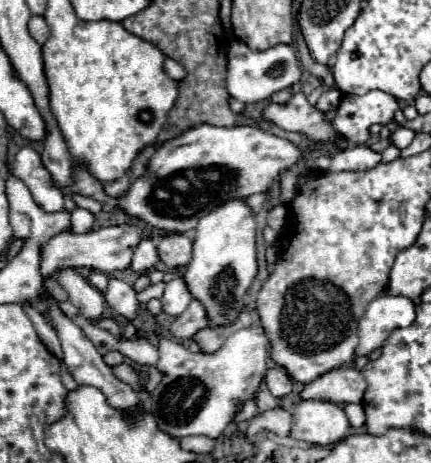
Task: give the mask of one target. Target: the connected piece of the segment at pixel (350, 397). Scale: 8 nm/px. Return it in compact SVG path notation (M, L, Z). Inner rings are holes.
M336 368L310 382L300 398L304 400L328 400L334 404L360 402L366 390L366 382L358 370Z

